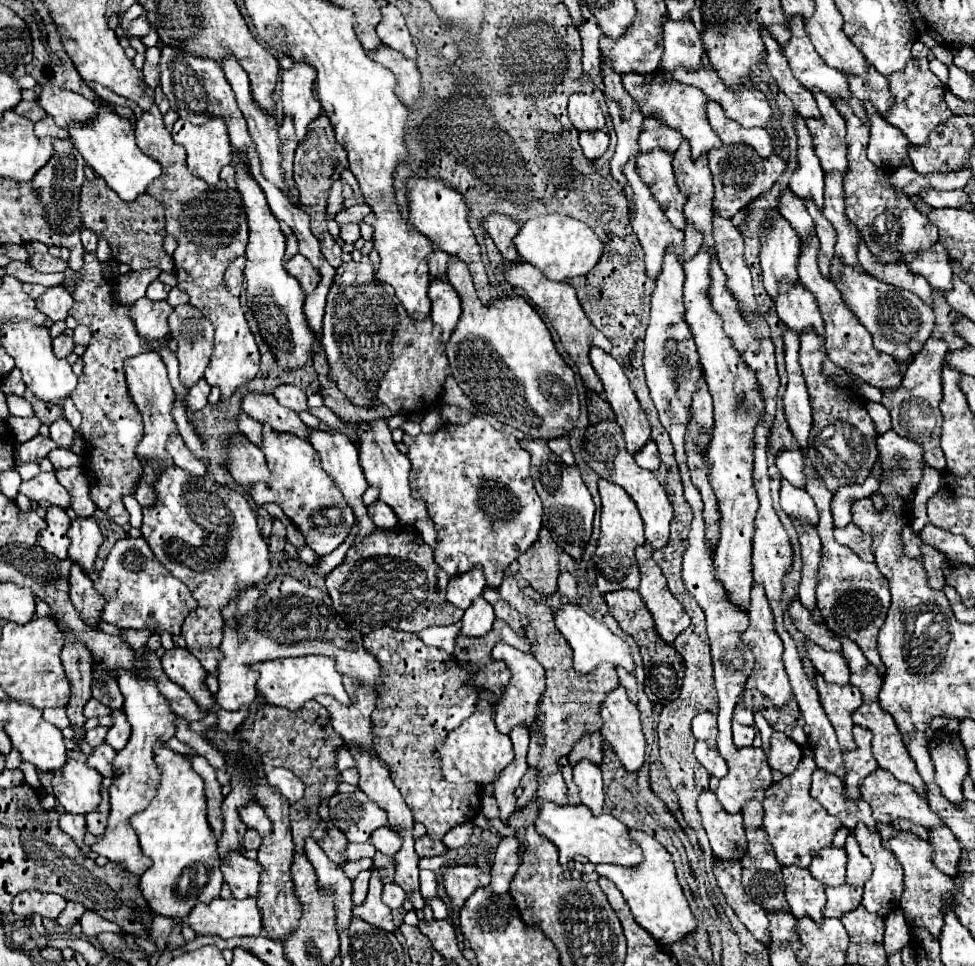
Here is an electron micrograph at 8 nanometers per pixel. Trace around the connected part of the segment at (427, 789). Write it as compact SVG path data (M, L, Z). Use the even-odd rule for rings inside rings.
M390 627L368 633L364 637L364 649L372 653L382 667L382 677L376 687L378 701L372 713L372 747L390 767L390 779L402 793L414 821L422 823L432 839L442 841L446 831L472 821L482 805L482 785L446 783L434 755L436 743L470 717L478 705L478 687L468 683L472 671L454 661L454 655L444 649L426 647L418 635ZM418 705L426 707L426 719L420 719L416 713Z

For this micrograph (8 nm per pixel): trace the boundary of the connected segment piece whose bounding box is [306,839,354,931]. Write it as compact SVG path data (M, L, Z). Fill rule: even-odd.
M306 839L306 855L310 859L310 863L316 869L318 875L318 883L324 889L330 889L336 897L336 923L338 923L338 931L346 929L346 925L350 925L352 921L352 881L344 875L342 867L336 867L324 853L322 849L316 845L316 841Z

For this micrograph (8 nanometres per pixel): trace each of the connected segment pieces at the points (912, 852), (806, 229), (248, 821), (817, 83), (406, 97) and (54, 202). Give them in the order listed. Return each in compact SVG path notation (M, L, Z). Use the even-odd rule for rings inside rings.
M898 829L898 833L888 839L882 841L884 847L890 847L898 859L898 863L904 869L904 893L900 899L900 907L906 915L908 925L916 925L916 927L926 927L932 935L940 935L942 929L942 921L944 921L944 913L942 913L942 901L946 899L948 903L952 903L952 889L954 889L954 877L940 873L934 863L932 863L932 845L918 839L914 833L902 831Z
M786 189L786 191L780 195L778 201L780 201L780 203L778 203L778 211L782 213L782 217L786 217L786 219L790 221L790 225L794 225L796 233L798 233L800 239L804 241L804 239L810 235L810 231L814 229L812 217L810 217L804 201L798 201L798 197L796 197L790 189Z
M248 803L248 805L240 807L238 813L240 813L242 823L244 823L246 827L254 827L262 839L264 839L266 835L270 835L272 823L270 823L270 819L266 817L264 809L262 809L258 803Z
M790 17L788 21L790 21L788 27L790 27L790 31L792 31L792 37L790 37L790 41L788 41L786 45L782 45L782 51L784 51L784 55L786 55L788 63L790 63L790 69L792 69L794 77L796 77L806 89L816 87L816 89L824 91L830 99L838 99L838 97L846 99L846 101L850 103L850 107L854 109L854 113L858 113L858 117L862 117L862 121L868 125L868 117L866 117L866 113L864 113L864 109L862 109L862 101L858 101L856 97L852 97L852 93L850 93L850 89L848 89L848 79L846 79L846 75L838 73L838 69L830 69L830 67L822 61L822 57L818 57L818 53L816 53L812 41L810 41L810 37L808 37L806 31L804 31L804 19L802 19L802 17Z
M380 45L376 51L368 53L370 59L382 63L384 67L388 67L394 77L396 77L396 95L400 97L402 103L410 105L414 103L418 97L420 97L420 73L418 73L418 67L414 61L406 59L402 53L386 47L386 45Z
M70 137L54 139L54 155L32 179L32 185L36 187L36 191L42 197L42 203L46 205L48 219L50 219L50 225L54 231L68 235L82 225L80 213L78 213L78 193L80 193L84 179L86 179L84 177L84 159L78 153L78 149L74 149Z

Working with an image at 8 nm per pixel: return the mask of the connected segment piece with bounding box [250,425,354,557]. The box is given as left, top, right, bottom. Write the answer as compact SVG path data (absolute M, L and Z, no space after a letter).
M262 425L262 451L270 469L270 477L262 483L252 485L250 495L254 503L278 503L286 517L304 535L306 545L318 557L334 551L346 539L346 533L350 533L354 513L350 505L344 501L334 479L330 479L330 475L322 469L318 453L310 445L310 441L300 439L296 435L274 431L270 425Z

